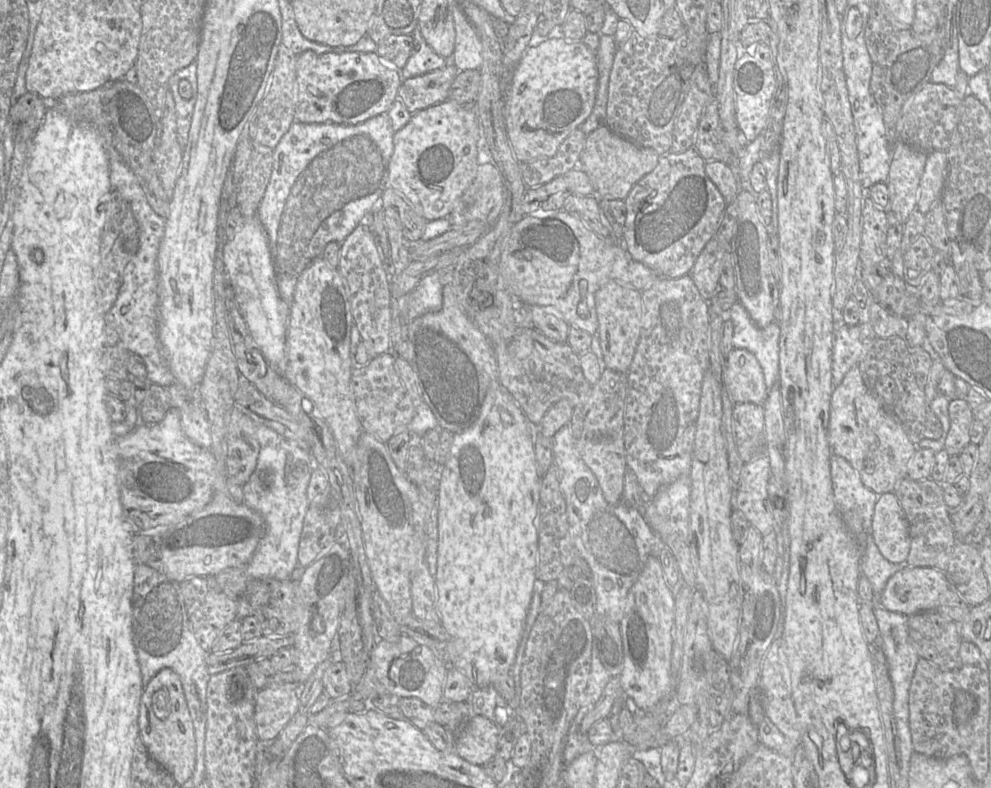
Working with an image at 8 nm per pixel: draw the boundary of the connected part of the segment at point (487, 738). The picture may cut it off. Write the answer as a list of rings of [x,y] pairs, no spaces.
[[[481,715],[471,717],[456,736],[456,753],[482,766],[496,755],[501,728]]]

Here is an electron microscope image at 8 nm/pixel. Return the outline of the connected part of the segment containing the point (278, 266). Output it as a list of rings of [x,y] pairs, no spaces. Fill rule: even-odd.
[[[387,113],[359,124],[294,121],[274,148],[271,177],[256,216],[268,236],[278,294],[288,307],[302,271],[322,255],[329,242],[342,243],[359,224],[367,222],[374,206],[380,203],[384,190],[390,187],[389,162],[394,149],[394,133]]]

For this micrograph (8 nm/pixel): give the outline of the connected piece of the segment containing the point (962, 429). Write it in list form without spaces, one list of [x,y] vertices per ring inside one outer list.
[[[953,397],[950,399],[948,411],[950,429],[947,433],[944,449],[949,456],[959,456],[971,442],[969,431],[974,420],[973,409],[965,398]]]

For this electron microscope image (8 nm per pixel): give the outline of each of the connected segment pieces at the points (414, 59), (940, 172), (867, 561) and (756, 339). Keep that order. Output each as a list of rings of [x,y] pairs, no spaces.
[[[418,27],[411,35],[413,49],[407,63],[400,70],[403,80],[443,68],[450,63],[449,59],[439,56],[432,50],[422,37]]]
[[[934,151],[927,155],[924,172],[921,177],[917,209],[923,214],[941,199],[948,171],[946,151]]]
[[[869,532],[862,549],[860,571],[871,583],[875,602],[883,592],[888,579],[905,566],[906,563],[892,563],[885,559],[876,546],[871,532]]]
[[[738,300],[728,311],[728,318],[733,324],[733,348],[742,348],[753,353],[769,388],[778,384],[779,324],[772,322],[764,328],[758,327]]]

